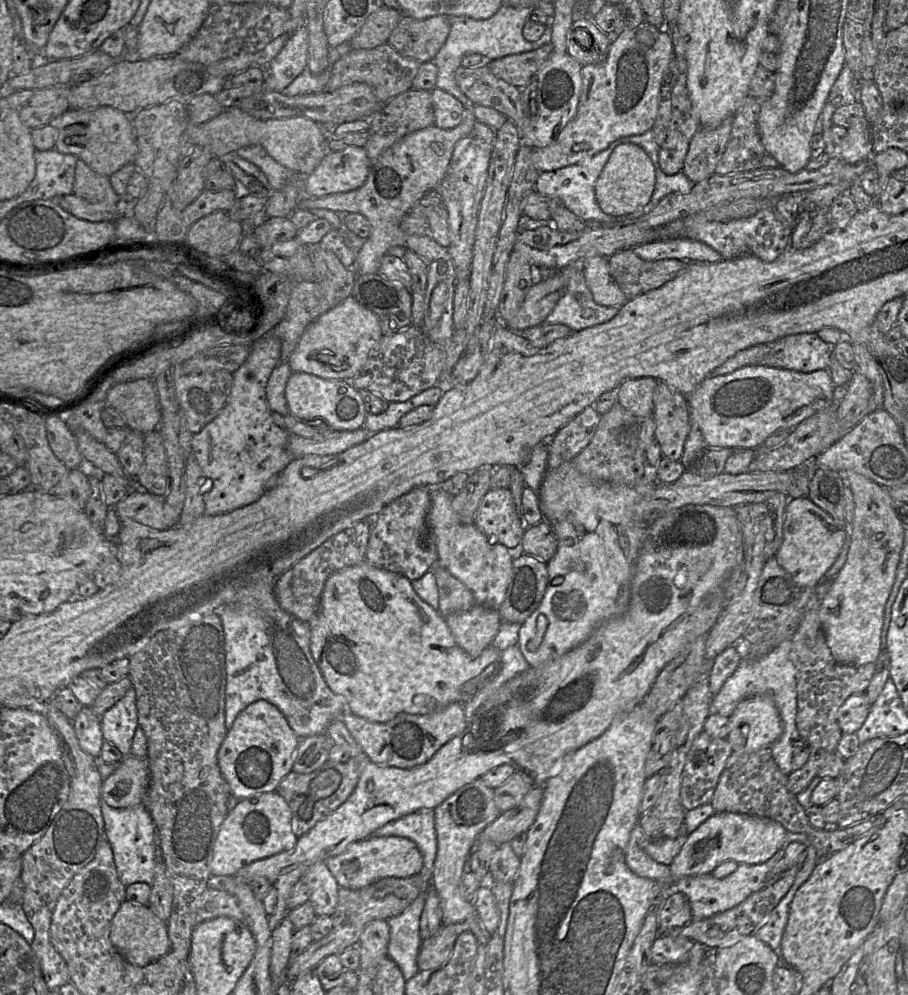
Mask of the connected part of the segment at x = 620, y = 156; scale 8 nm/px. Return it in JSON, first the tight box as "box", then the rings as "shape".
{"box":[595,143,655,217],"shape":[[[632,143],[618,145],[612,151],[595,184],[595,198],[600,209],[610,216],[621,217],[645,206],[655,187],[654,166],[642,148]]]}

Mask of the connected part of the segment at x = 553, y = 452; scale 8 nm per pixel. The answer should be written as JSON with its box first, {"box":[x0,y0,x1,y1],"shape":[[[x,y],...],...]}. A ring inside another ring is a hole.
{"box":[547,406,600,468],"shape":[[[589,406],[549,439],[547,468],[556,468],[580,454],[591,442],[600,419],[594,406]]]}

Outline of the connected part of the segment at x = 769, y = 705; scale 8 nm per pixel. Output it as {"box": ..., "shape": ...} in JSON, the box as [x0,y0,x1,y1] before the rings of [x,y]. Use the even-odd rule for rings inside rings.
{"box":[726,696,783,753],"shape":[[[756,696],[740,701],[729,716],[726,737],[733,751],[753,753],[770,747],[783,732],[783,724],[772,700]]]}

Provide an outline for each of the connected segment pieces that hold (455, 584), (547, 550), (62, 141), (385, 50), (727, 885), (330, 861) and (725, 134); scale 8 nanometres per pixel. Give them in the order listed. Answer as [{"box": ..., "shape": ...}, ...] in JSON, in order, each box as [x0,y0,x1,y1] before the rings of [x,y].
[{"box":[433,565,475,617],"shape":[[[442,565],[433,568],[438,588],[438,611],[443,617],[471,609],[475,605],[472,592]]]},{"box":[520,521,558,562],"shape":[[[546,521],[526,527],[520,548],[523,553],[549,562],[555,555],[558,537],[553,527]]]},{"box":[54,106,137,177],"shape":[[[110,106],[86,110],[68,109],[54,123],[58,133],[55,149],[62,154],[72,154],[84,161],[98,174],[110,177],[124,165],[134,162],[137,154],[131,116]]]},{"box":[324,43,420,103],"shape":[[[388,43],[368,50],[350,50],[330,66],[331,74],[324,91],[364,83],[373,90],[381,103],[387,103],[397,95],[412,89],[412,82],[420,65],[419,61],[400,55]]]},{"box":[655,849,784,920],"shape":[[[784,849],[778,850],[766,862],[760,864],[738,864],[736,870],[725,878],[715,878],[711,873],[687,876],[670,883],[655,899],[657,908],[661,908],[663,902],[674,893],[682,893],[687,898],[692,920],[702,920],[717,913],[729,910],[743,902],[752,893],[760,890],[769,879],[769,873],[775,864],[783,857]]]},{"box":[326,836,423,889],"shape":[[[370,836],[350,844],[343,853],[328,858],[326,864],[340,887],[361,889],[386,877],[418,875],[423,867],[423,856],[415,842],[408,838]]]},{"box":[681,116,733,184],"shape":[[[731,116],[716,128],[700,127],[692,138],[681,172],[694,184],[715,173],[726,150],[733,121]]]}]

